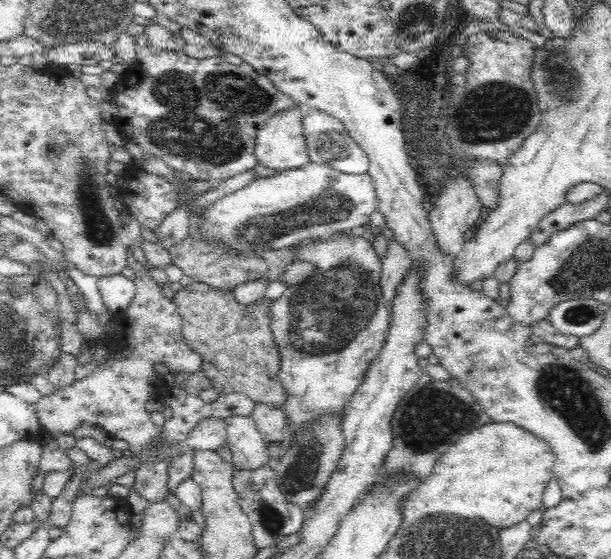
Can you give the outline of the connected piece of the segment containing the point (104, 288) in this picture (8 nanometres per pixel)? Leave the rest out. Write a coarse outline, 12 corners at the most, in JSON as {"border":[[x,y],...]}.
{"border":[[129,272],[98,275],[104,305],[115,316],[128,309],[136,293]]}

